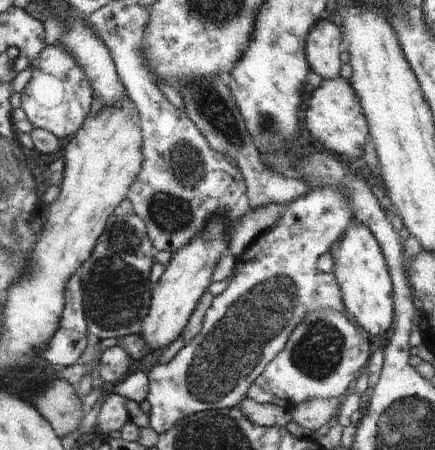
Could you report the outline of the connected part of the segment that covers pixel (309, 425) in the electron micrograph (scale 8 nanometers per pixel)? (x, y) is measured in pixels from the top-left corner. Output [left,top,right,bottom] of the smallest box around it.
[291,398,340,432]

